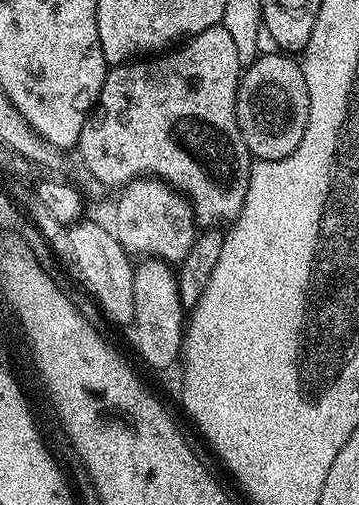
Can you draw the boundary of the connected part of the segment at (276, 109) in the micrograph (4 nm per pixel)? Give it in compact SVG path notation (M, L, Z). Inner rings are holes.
M259 54L253 63L243 70L236 93L236 121L248 145L251 156L259 159L283 159L300 145L304 129L308 125L308 85L304 73L289 54Z

